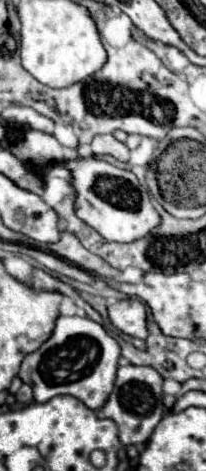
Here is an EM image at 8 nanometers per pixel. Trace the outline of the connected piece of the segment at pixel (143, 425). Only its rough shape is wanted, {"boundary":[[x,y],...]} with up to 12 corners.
{"boundary":[[120,366],[96,410],[124,446],[144,444],[164,416],[162,376]]}

